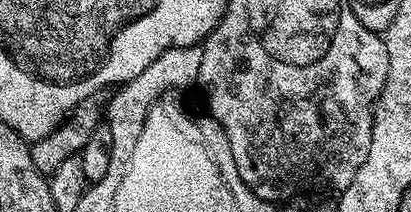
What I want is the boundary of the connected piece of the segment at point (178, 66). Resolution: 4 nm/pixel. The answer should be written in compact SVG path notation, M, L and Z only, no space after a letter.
M201 45L174 46L171 50L165 50L156 60L152 60L152 64L148 64L148 68L140 72L140 76L119 85L113 91L110 105L106 107L104 115L105 121L112 128L112 150L131 150L150 99L154 98L154 94L161 94L164 88L181 87L182 78L197 79L201 59Z

